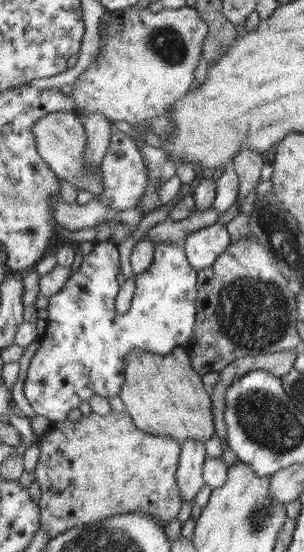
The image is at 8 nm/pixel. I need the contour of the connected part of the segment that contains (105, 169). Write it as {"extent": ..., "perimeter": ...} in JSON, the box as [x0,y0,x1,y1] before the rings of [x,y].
{"extent":[99,127,148,211],"perimeter":[[[115,127],[112,128],[109,147],[100,163],[100,174],[104,191],[102,195],[99,195],[99,200],[115,211],[125,211],[125,209],[136,207],[148,184],[148,169],[137,143],[129,134]]]}

